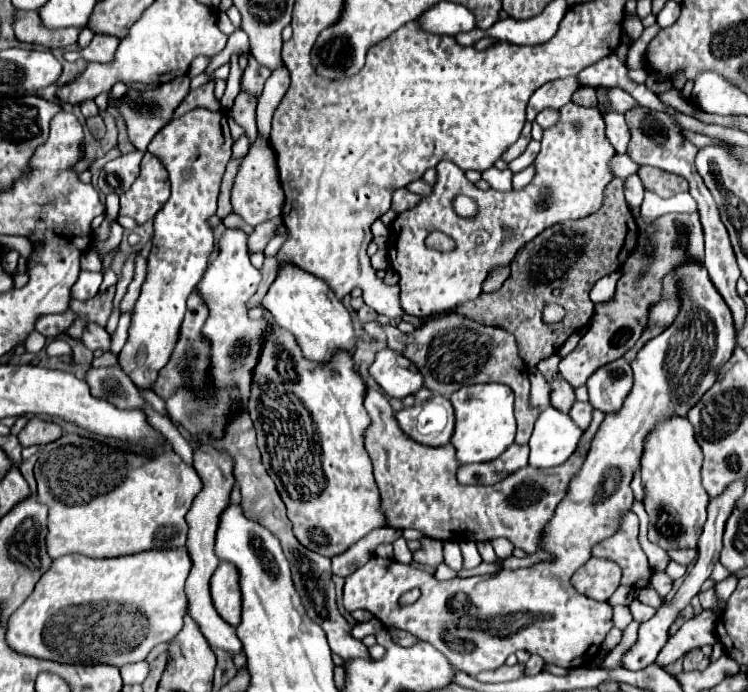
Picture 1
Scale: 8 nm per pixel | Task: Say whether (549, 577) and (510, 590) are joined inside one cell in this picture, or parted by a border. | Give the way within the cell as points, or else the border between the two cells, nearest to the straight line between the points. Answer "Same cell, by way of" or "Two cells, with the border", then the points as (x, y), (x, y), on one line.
Same cell, by way of (527, 579)

